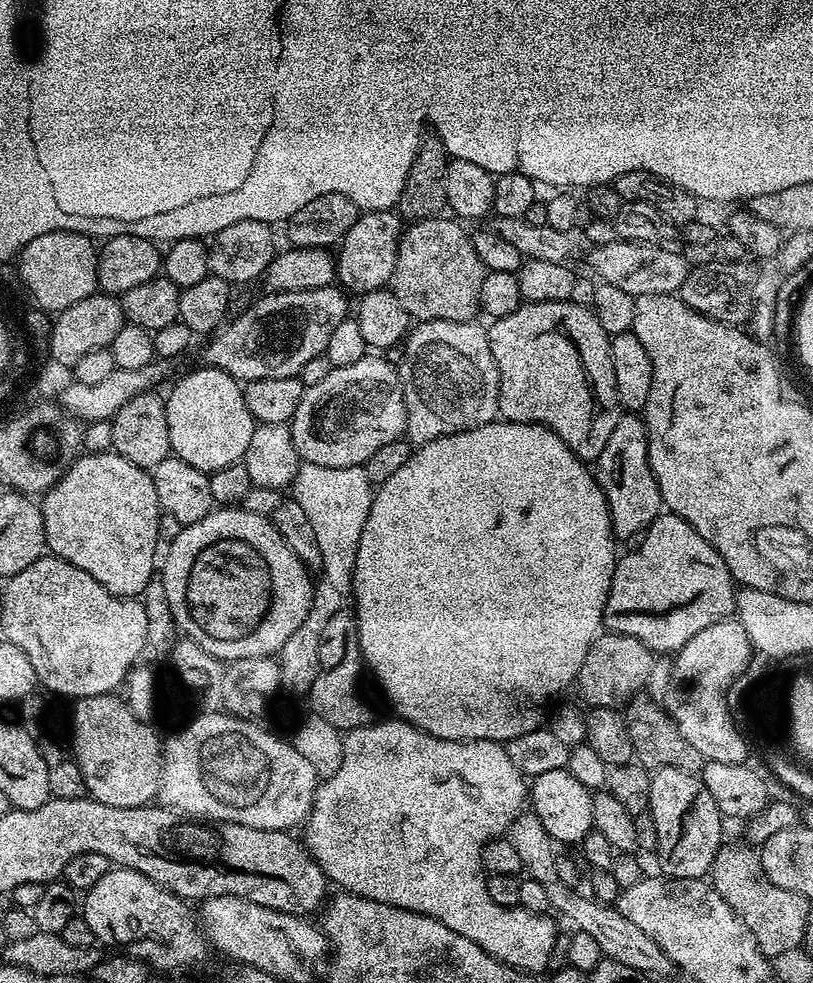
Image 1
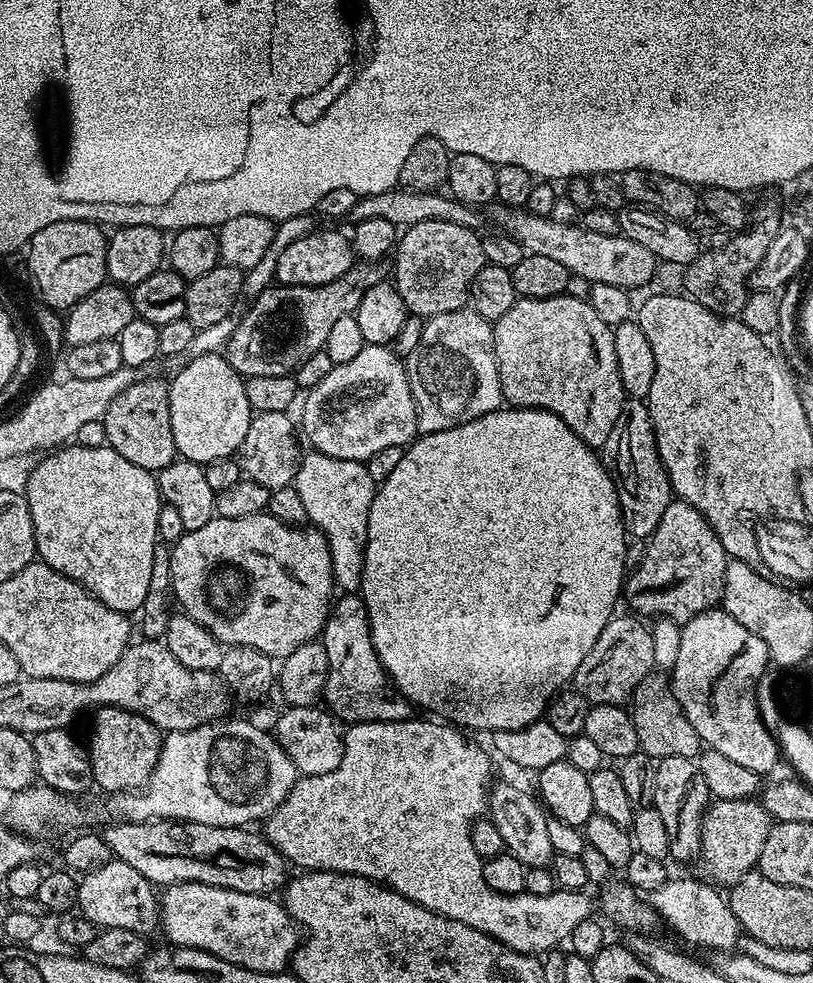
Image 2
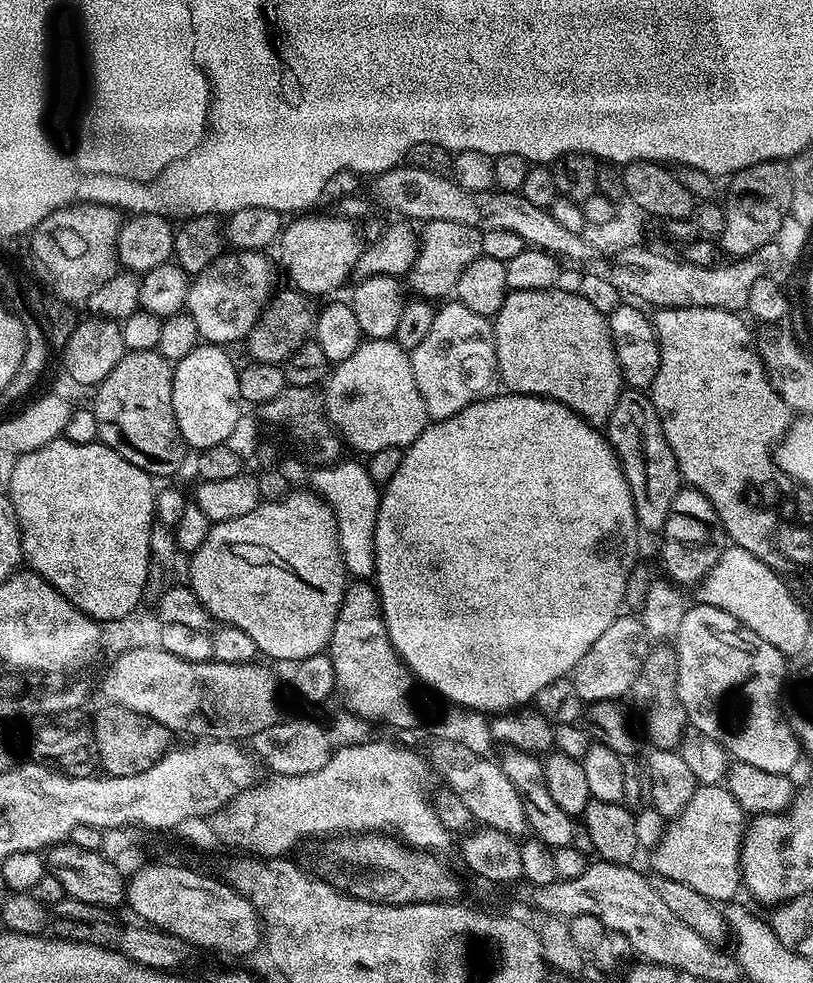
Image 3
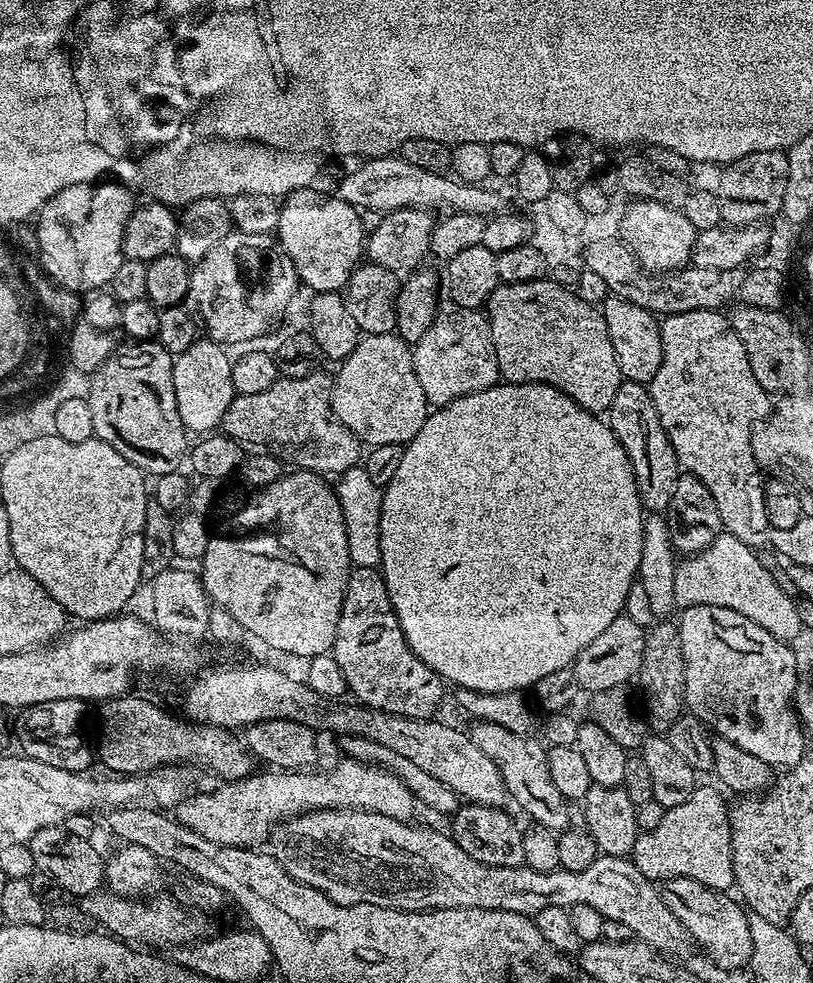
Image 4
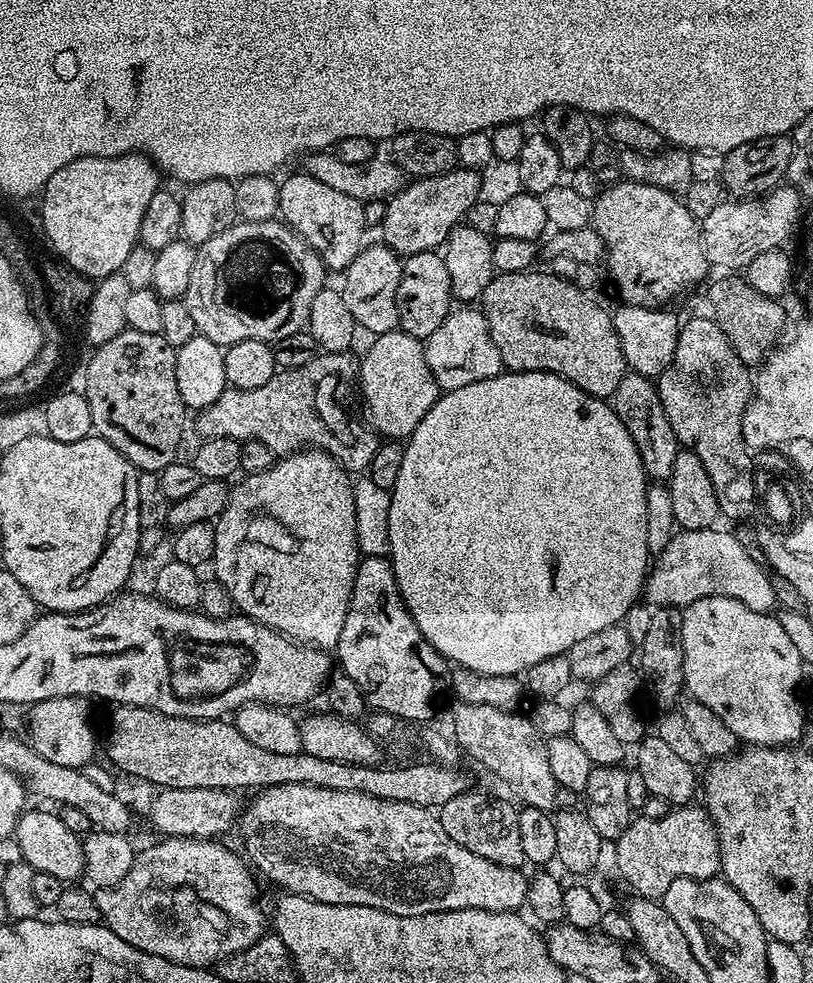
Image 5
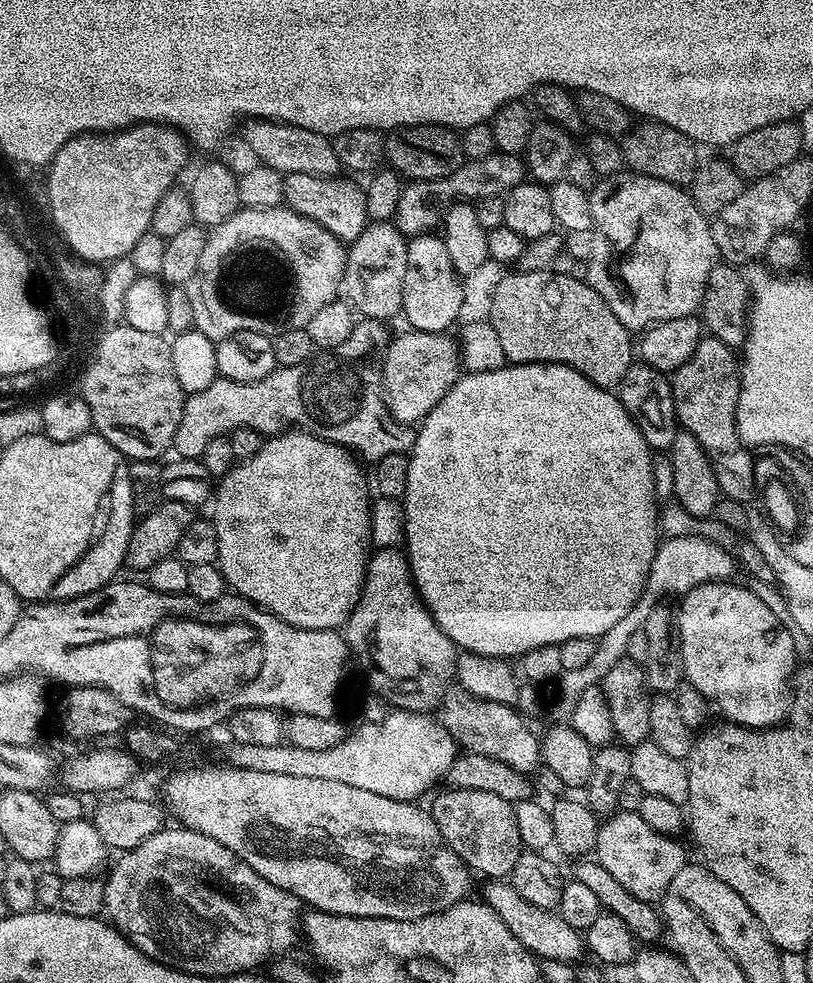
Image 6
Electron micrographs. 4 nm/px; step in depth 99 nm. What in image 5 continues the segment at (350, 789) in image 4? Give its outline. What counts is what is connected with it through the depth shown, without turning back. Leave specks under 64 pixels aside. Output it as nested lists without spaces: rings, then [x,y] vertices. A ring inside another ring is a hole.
[[[162,788],[155,793],[157,796],[152,800],[152,809],[148,816],[152,824],[161,833],[161,837],[190,836],[194,840],[210,840],[213,838],[224,838],[231,828],[235,829],[238,817],[242,812],[242,804],[235,791],[226,788]]]

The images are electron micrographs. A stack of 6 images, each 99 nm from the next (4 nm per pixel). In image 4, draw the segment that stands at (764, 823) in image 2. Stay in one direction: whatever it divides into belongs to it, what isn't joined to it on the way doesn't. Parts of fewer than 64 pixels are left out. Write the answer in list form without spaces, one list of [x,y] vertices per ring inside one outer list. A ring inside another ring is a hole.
[[[697,786],[682,802],[682,806],[663,809],[664,817],[654,830],[640,832],[634,842],[630,859],[642,870],[642,874],[653,882],[669,880],[671,876],[690,878],[700,882],[702,886],[712,888],[715,892],[728,892],[734,884],[734,870],[732,869],[732,827],[728,817],[729,805],[712,788]]]

